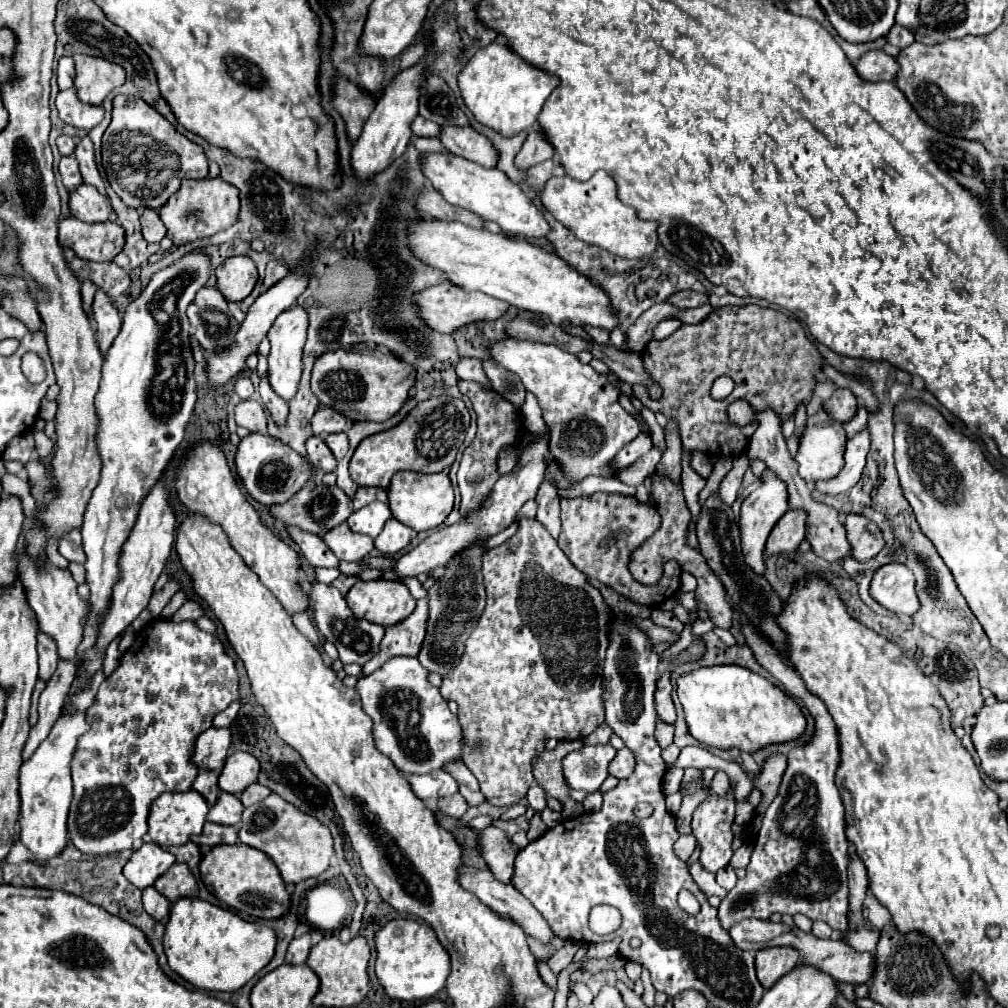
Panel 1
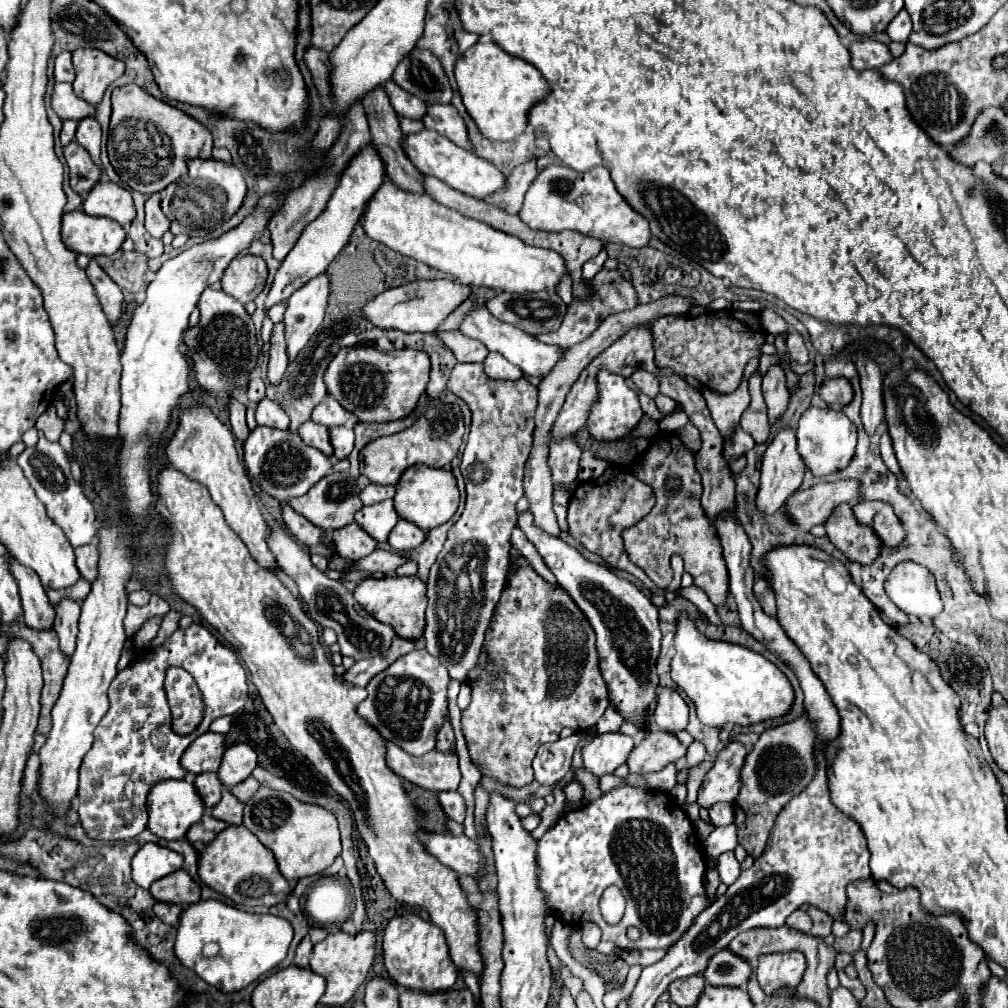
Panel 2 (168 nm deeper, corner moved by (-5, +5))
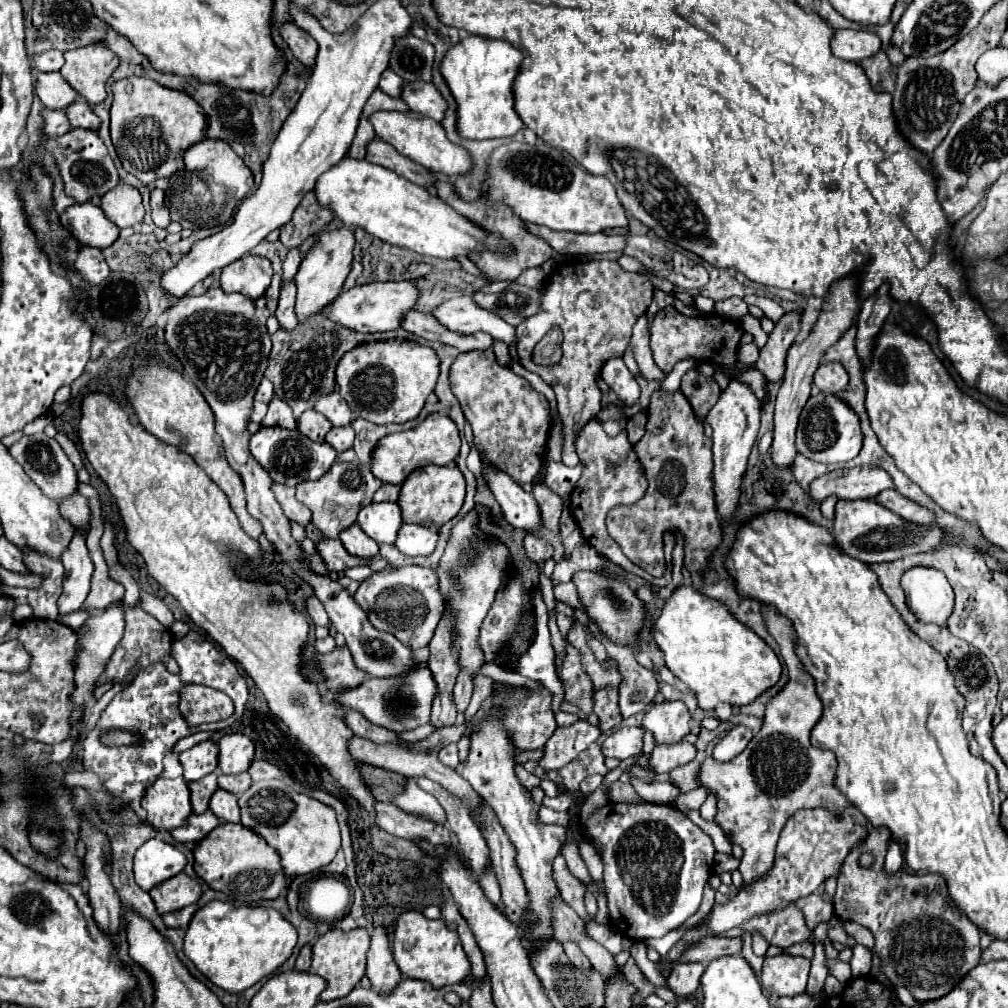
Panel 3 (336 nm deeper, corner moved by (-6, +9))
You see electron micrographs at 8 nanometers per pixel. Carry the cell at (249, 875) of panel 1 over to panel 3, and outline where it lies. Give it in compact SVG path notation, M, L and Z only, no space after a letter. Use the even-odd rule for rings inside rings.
M219 824L211 830L193 850L195 872L203 878L209 888L227 894L239 904L253 904L259 900L277 898L285 888L285 874L279 864L279 854L255 832L241 824Z

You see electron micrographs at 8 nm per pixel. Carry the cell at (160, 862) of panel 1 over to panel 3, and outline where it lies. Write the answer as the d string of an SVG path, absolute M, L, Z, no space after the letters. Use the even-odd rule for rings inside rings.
M159 838L147 840L135 854L135 882L149 892L153 886L177 876L187 860L181 850Z

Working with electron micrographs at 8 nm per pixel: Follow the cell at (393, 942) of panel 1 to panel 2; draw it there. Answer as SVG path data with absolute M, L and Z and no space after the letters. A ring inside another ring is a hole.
M416 914L394 916L388 922L384 930L384 966L398 986L408 986L412 990L448 990L458 978L458 972L448 956L444 932Z

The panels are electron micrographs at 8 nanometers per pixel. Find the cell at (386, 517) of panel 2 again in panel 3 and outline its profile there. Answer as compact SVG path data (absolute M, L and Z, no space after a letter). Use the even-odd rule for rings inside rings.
M373 502L361 508L357 522L369 538L383 544L393 544L403 524L399 506L395 502L381 502L381 504Z

